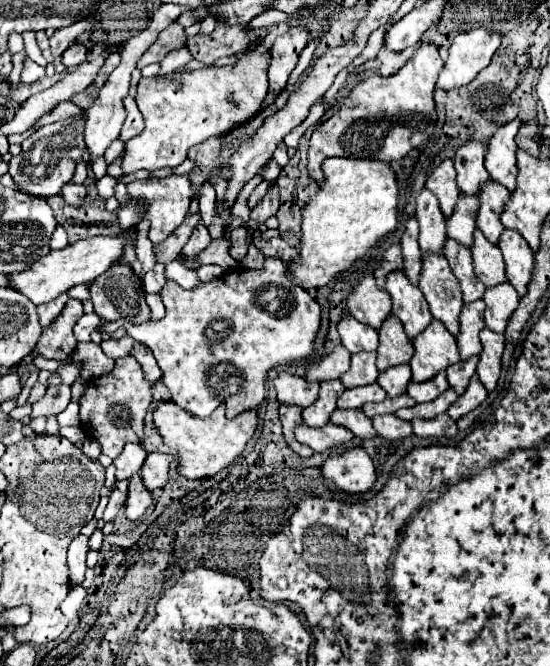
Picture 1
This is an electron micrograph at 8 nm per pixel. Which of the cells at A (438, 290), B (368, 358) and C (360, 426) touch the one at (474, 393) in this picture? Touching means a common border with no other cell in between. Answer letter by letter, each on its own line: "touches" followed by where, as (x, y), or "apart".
A: apart
B: apart
C: apart

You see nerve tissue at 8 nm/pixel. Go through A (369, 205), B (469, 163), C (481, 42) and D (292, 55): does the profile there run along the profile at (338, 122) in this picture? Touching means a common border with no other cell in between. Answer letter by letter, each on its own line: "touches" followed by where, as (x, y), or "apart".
A: touches (350, 157)
B: apart
C: touches (439, 73)
D: apart

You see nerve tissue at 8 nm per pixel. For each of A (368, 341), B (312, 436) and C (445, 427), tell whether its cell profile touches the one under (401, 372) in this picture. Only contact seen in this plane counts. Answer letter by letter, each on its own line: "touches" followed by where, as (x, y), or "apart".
A: apart
B: apart
C: apart

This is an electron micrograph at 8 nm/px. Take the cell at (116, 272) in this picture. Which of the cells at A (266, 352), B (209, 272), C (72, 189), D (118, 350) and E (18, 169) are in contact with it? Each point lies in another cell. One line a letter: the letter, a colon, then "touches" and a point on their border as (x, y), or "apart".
A: touches (114, 320)
B: apart
C: apart
D: apart
E: apart

